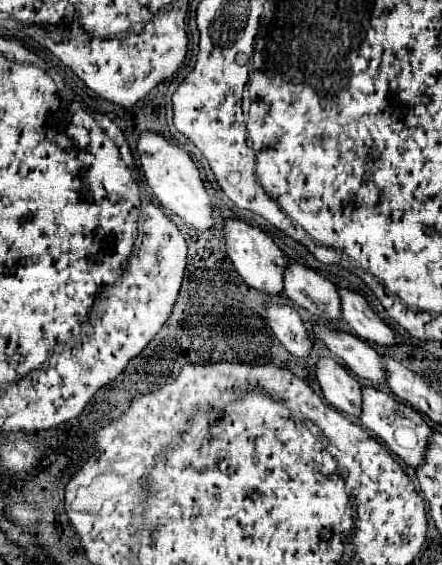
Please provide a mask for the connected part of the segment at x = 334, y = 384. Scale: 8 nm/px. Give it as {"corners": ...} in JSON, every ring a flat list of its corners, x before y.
{"corners":[[320,358,316,366,316,378,328,404,350,416,362,412,362,386,360,382,332,358]]}

